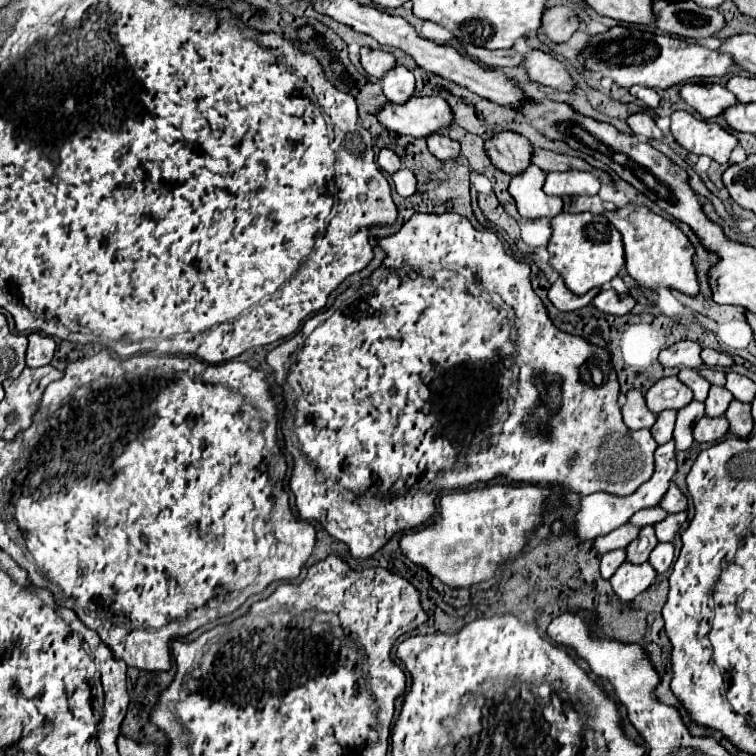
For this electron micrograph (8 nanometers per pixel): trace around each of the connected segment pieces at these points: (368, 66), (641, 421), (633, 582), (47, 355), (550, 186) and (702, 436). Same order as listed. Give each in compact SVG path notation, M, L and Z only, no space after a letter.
M360 48L360 64L362 68L376 78L382 78L388 70L394 68L396 60L386 50L372 50L372 48Z
M630 390L626 394L628 402L622 408L622 416L624 416L624 424L630 430L640 430L640 428L652 428L652 424L656 422L656 414L648 410L648 406L644 404L644 394L640 390Z
M624 562L616 570L616 574L610 578L610 584L612 584L612 590L618 594L620 600L630 602L638 594L648 590L650 584L654 582L654 578L656 578L656 572L648 562L638 564L638 566L630 564L630 562Z
M32 332L28 336L28 340L30 340L30 344L28 344L28 350L26 350L26 366L28 368L40 368L40 366L50 364L52 356L56 352L54 338Z
M568 170L568 172L548 172L544 182L544 192L554 196L594 196L600 190L600 180L592 172Z
M704 416L702 420L696 422L694 426L694 440L696 442L716 442L728 434L728 420L722 418L708 418Z

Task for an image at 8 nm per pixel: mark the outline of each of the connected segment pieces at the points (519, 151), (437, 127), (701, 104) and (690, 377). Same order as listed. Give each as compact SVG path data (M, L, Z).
M508 130L486 140L484 150L498 170L512 176L524 172L532 158L532 144L524 136Z
M440 96L406 100L404 104L386 102L378 110L378 120L386 130L408 136L430 136L434 132L446 132L452 124L452 110Z
M684 84L682 100L688 102L702 118L716 118L726 108L736 104L736 96L720 84Z
M682 368L680 374L678 374L678 378L680 378L680 380L694 392L694 400L700 400L700 402L706 400L708 390L710 390L712 384L708 384L708 380L704 380L704 378L698 374L698 370Z

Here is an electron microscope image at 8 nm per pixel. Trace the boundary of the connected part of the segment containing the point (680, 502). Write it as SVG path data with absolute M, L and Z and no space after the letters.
M672 482L670 484L670 490L666 492L666 496L662 498L660 506L668 512L668 514L674 514L674 512L684 512L688 508L688 500L686 496L680 492L680 488Z

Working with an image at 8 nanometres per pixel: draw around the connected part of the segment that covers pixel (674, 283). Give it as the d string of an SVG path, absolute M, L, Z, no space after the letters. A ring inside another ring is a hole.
M638 204L628 218L624 218L624 206L616 208L612 212L604 212L604 216L618 228L624 240L624 260L628 274L646 288L674 288L682 294L696 296L698 294L698 280L696 280L696 268L692 264L694 246L686 238L686 234L670 220L654 214L648 206Z

